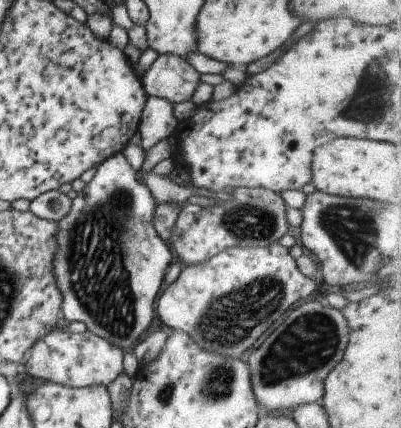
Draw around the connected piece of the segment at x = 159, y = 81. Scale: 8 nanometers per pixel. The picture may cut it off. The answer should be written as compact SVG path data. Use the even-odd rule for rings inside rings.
M157 54L140 80L147 96L178 103L190 100L200 83L200 74L183 58Z

